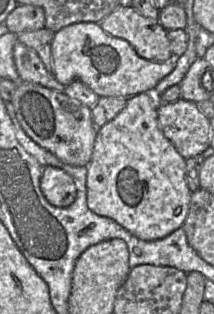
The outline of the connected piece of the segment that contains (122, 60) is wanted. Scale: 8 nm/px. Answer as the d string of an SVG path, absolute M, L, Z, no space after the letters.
M80 22L60 29L52 42L53 75L64 86L81 81L100 97L120 96L129 98L143 93L154 92L159 82L169 75L175 67L175 59L155 62L140 57L126 40L111 36L103 30L100 23Z

